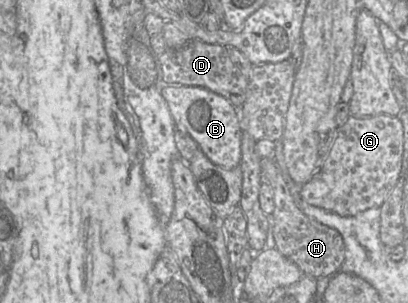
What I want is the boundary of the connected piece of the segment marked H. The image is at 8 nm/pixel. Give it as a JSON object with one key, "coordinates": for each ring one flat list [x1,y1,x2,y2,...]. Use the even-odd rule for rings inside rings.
{"coordinates":[[262,159,263,179,274,191,274,211,269,216,273,221,275,248,294,262,304,275,313,278,331,277,340,270,345,259,345,245,341,234,305,215,296,205,290,189,273,159]]}

